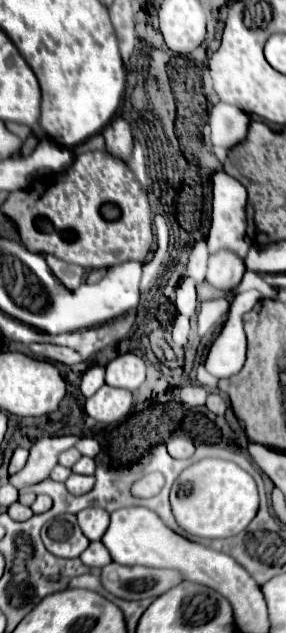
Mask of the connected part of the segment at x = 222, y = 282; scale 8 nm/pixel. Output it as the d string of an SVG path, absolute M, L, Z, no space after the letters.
M220 249L216 251L210 261L208 261L208 273L206 273L206 281L222 291L224 295L228 295L240 281L242 281L242 275L244 275L246 267L244 267L244 261L234 253L234 251L228 251L228 249Z

